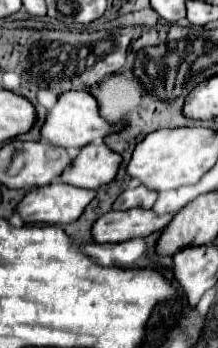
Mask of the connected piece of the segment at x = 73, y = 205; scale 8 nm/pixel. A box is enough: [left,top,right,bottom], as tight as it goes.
[17,182,97,224]

